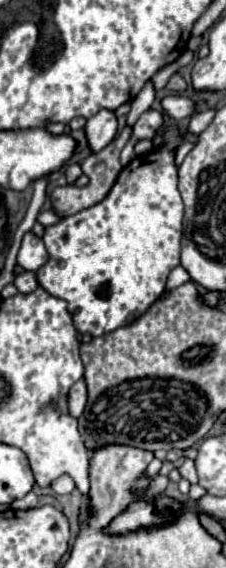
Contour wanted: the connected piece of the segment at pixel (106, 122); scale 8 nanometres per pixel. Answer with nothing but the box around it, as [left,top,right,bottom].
[85,110,117,152]

